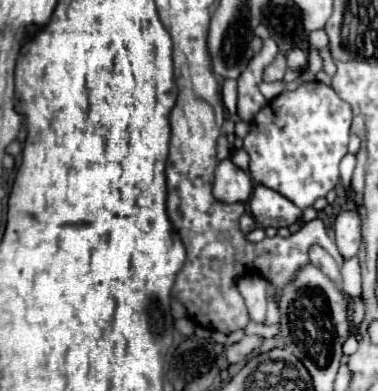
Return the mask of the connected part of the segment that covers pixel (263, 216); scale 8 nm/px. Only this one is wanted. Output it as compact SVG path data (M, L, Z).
M263 185L255 187L249 201L249 209L253 217L259 221L259 225L263 227L267 225L289 227L303 217L303 209L299 209L295 203L291 203L277 191Z

